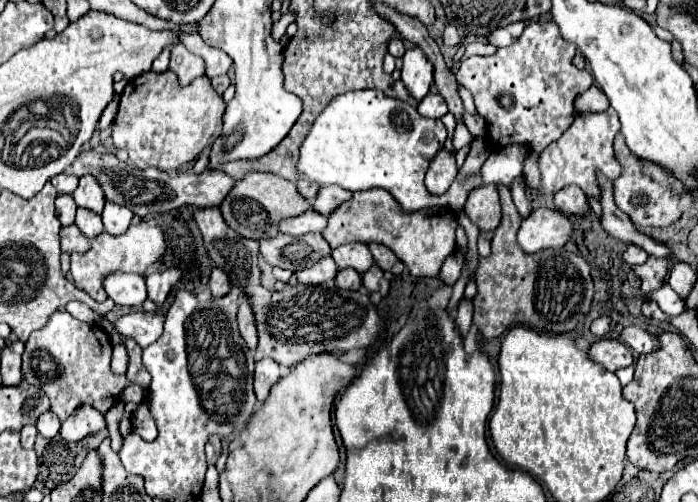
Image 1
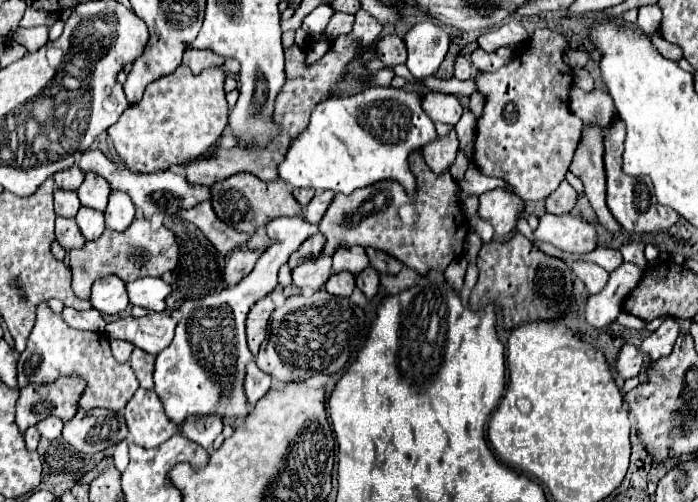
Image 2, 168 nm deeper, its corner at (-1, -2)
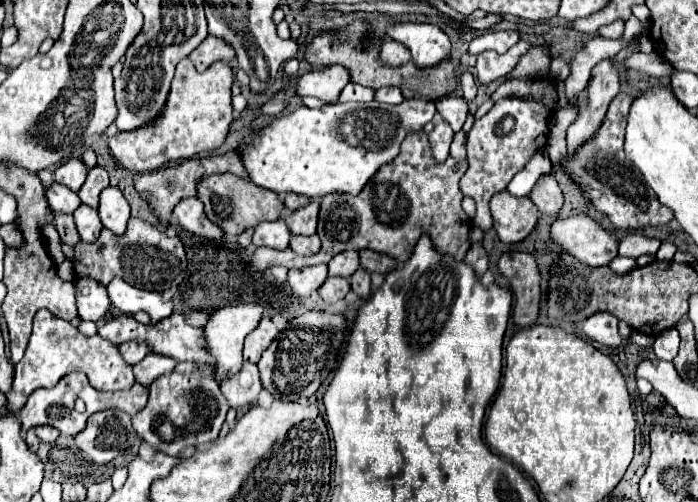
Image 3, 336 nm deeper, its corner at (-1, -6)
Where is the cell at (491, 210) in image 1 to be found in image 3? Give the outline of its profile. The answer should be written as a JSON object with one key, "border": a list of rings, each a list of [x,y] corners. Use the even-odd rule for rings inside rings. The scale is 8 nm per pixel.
{"border":[[[506,189],[490,199],[494,229],[502,243],[526,239],[538,223],[538,209],[528,197],[514,197]]]}

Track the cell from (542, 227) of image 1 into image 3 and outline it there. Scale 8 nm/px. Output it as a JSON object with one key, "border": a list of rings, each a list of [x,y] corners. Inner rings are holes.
{"border":[[[574,215],[554,221],[550,229],[560,249],[574,255],[580,263],[590,267],[610,265],[618,255],[618,241],[598,221],[588,215]]]}

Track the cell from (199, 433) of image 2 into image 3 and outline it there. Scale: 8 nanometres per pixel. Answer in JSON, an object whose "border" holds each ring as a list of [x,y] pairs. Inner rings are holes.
{"border":[[[194,371],[190,375],[184,373],[166,373],[160,375],[150,385],[150,399],[148,405],[132,417],[132,425],[138,435],[154,445],[160,453],[176,455],[184,447],[202,447],[212,443],[226,419],[228,401],[222,395],[214,377]]]}

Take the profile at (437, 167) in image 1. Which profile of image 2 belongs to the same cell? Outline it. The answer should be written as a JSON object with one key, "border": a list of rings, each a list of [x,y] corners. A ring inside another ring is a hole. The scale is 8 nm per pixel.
{"border":[[[454,131],[450,135],[446,135],[446,137],[434,139],[432,143],[428,143],[422,149],[426,165],[436,175],[442,175],[442,173],[446,173],[452,167],[452,163],[456,159],[456,153],[458,153],[458,139],[456,139]]]}

